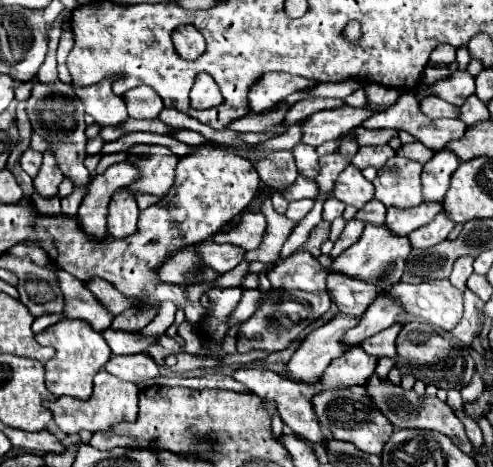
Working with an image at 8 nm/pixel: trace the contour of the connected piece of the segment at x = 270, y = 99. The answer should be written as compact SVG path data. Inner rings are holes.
M264 73L258 81L252 83L248 91L248 105L252 113L264 113L272 109L276 103L284 101L290 93L314 87L316 81L308 81L304 77L293 76L288 73Z

